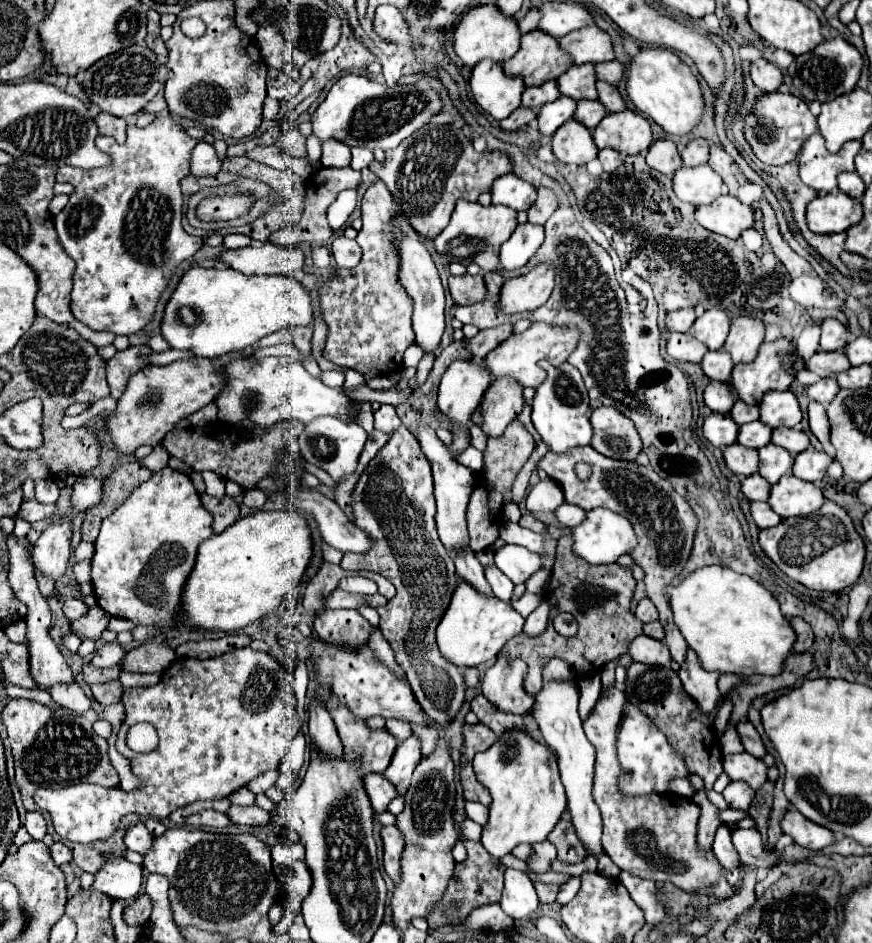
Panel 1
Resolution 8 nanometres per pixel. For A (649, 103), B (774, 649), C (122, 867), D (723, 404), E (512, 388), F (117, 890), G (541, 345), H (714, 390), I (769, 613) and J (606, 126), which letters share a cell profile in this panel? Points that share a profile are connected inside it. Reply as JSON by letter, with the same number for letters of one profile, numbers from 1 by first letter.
{"A":1,"B":2,"C":3,"D":4,"E":5,"F":3,"G":6,"H":4,"I":2,"J":7}

